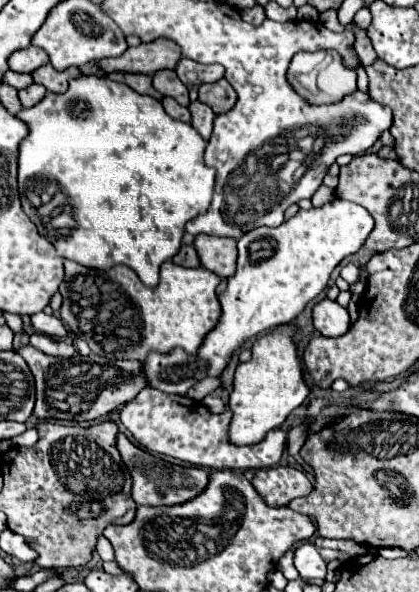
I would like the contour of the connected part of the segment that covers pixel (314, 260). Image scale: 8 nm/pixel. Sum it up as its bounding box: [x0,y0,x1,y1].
[142,199,372,395]

